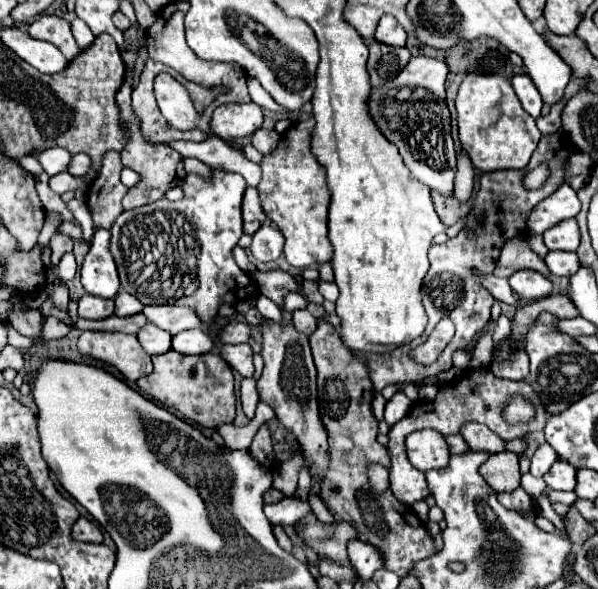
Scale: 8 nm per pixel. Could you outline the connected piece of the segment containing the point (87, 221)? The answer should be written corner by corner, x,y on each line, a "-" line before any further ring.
74,198
67,203
67,207
73,213
75,219
80,222
83,239
89,242
93,237
94,229
93,221
86,203
80,202

